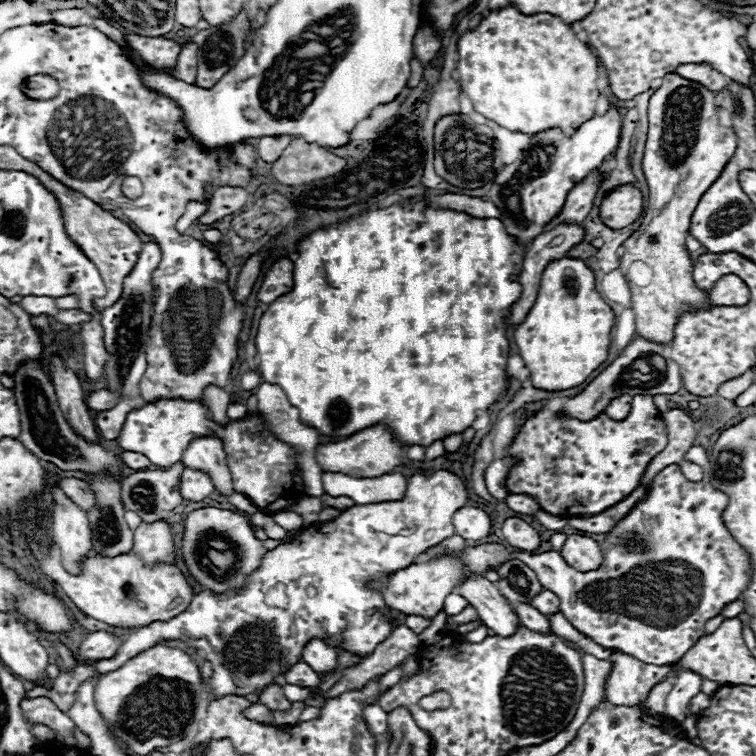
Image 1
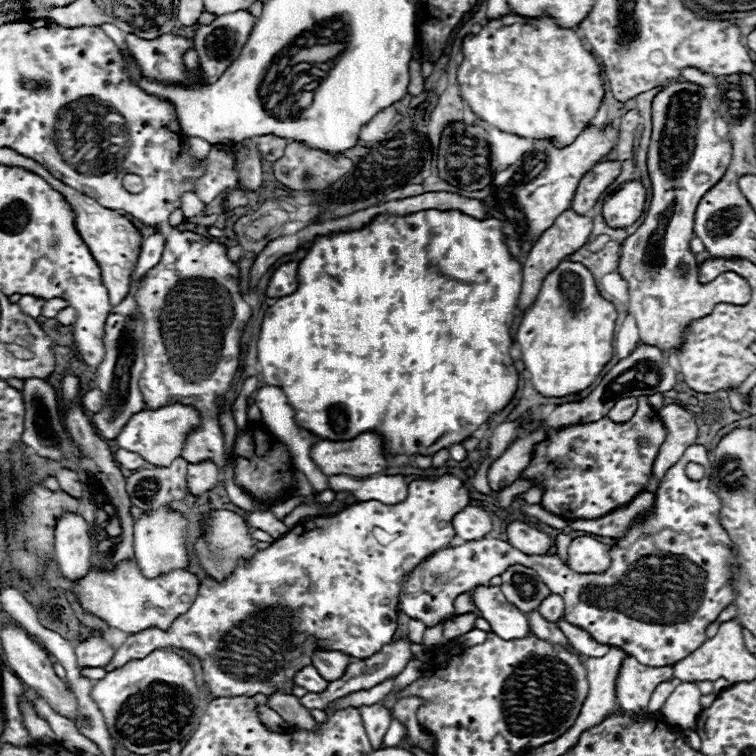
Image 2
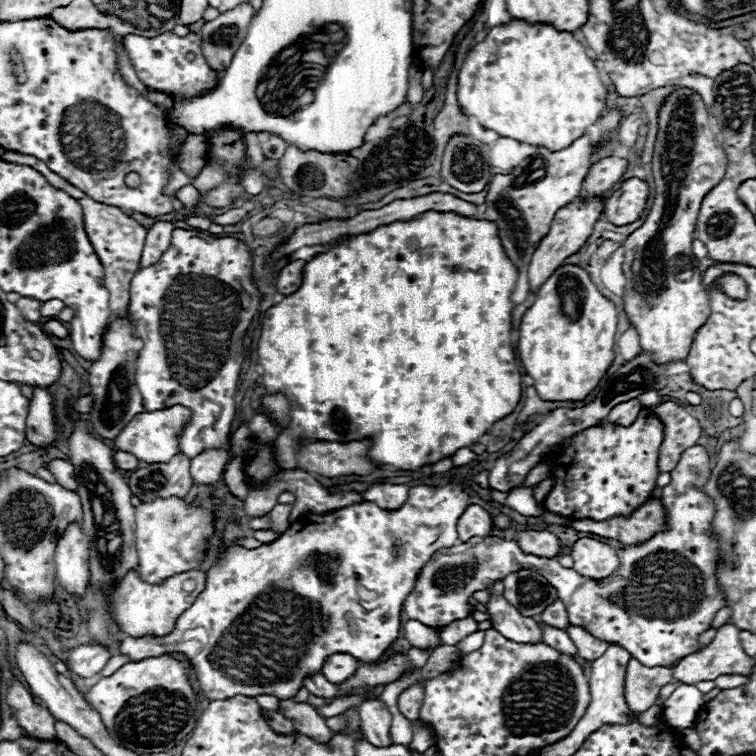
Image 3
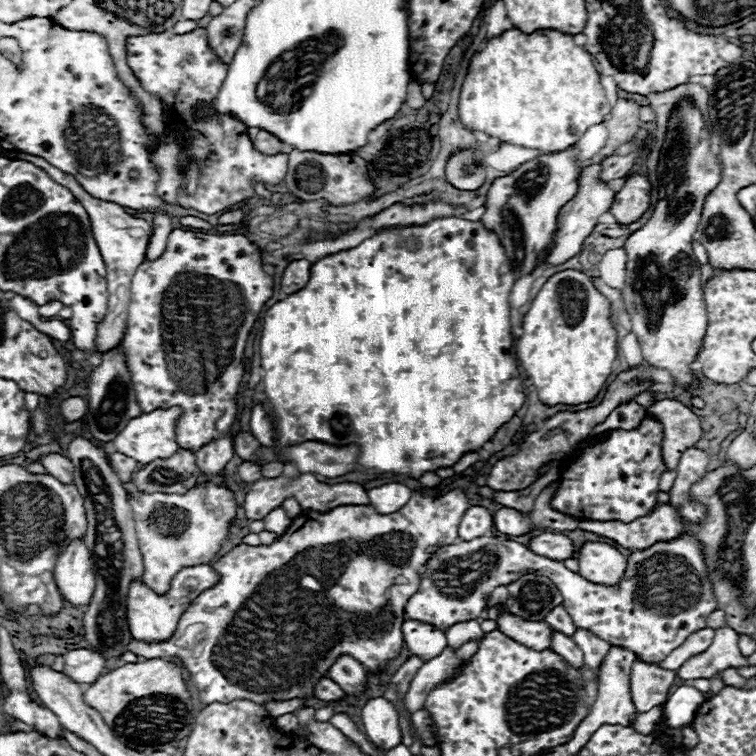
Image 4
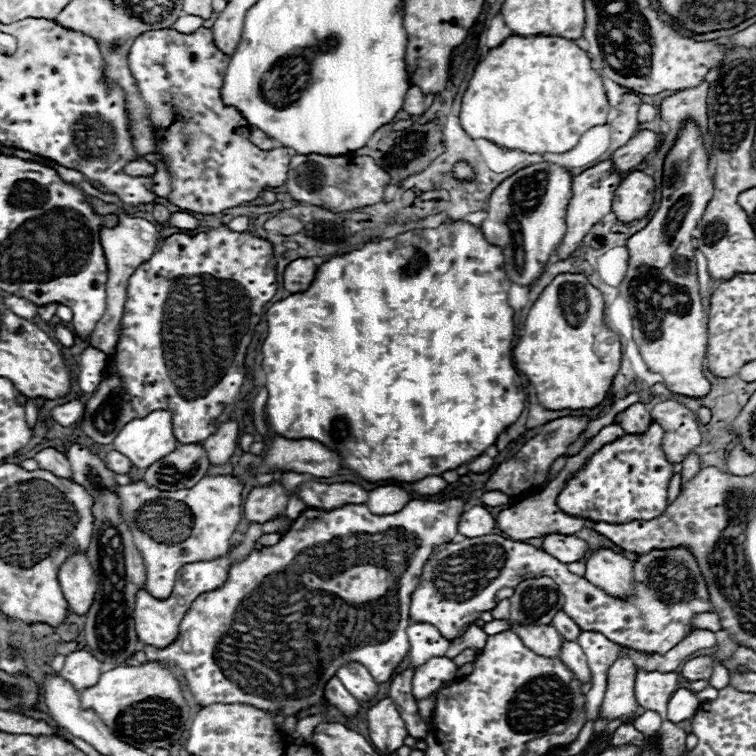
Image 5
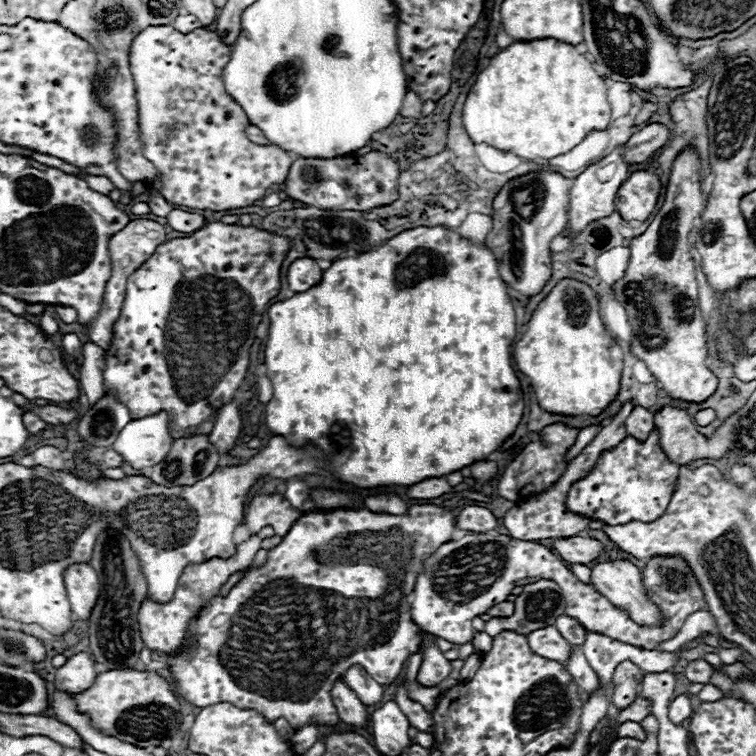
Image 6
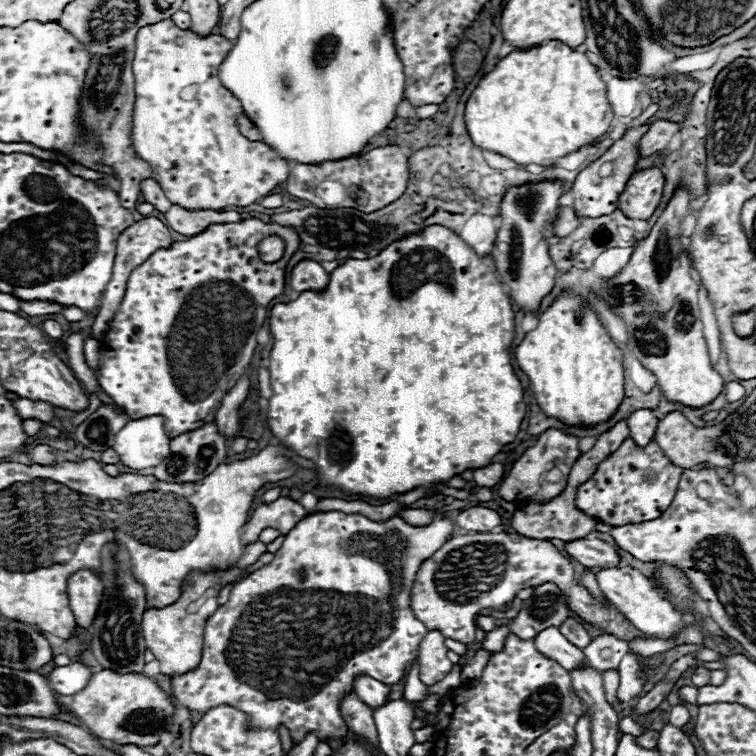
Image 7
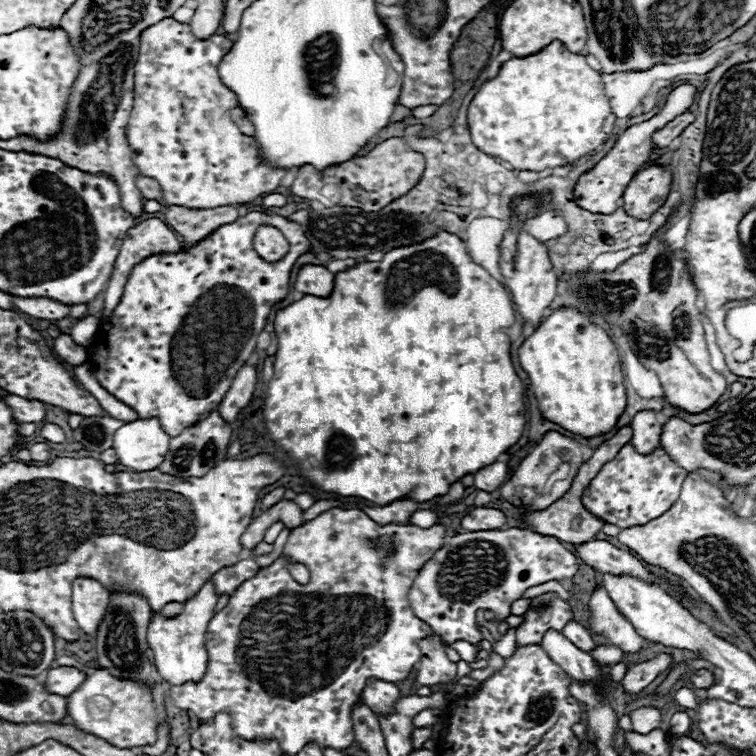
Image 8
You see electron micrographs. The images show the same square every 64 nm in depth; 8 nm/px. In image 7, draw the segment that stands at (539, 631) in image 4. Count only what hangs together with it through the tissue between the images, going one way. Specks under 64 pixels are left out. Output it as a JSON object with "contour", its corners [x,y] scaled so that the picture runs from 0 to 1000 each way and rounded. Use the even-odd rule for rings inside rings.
{"contour":[[[728,828],[717,836],[712,836],[712,841],[706,844],[706,854],[714,865],[720,865],[728,873],[735,873],[741,881],[746,881],[749,886],[762,884],[765,878],[775,876],[770,860],[765,860],[759,852],[754,852],[735,828]]]}

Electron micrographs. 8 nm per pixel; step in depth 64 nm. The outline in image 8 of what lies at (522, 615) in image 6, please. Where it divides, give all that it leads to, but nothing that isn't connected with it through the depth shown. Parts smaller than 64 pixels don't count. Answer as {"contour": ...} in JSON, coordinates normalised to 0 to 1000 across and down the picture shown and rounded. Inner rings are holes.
{"contour":[[[733,783],[704,791],[701,804],[693,810],[690,825],[683,831],[688,852],[714,852],[722,833],[743,833],[757,820],[754,802]]]}

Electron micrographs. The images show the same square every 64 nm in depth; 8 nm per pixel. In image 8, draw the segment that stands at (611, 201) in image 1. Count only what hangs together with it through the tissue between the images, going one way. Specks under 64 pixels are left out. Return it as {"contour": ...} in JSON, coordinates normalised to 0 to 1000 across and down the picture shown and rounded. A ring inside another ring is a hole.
{"contour":[[[860,220],[839,230],[823,257],[823,275],[839,288],[856,291],[878,270],[889,230],[876,220]]]}

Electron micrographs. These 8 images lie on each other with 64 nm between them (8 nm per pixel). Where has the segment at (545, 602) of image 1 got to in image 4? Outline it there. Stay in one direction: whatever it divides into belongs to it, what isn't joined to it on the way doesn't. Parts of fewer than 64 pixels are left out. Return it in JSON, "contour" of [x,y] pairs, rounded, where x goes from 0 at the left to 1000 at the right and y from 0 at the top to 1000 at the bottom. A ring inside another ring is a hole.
{"contour":[[[735,802],[733,807],[728,807],[728,810],[720,815],[720,823],[722,823],[725,828],[730,828],[730,833],[746,836],[746,839],[751,839],[751,841],[757,841],[759,833],[762,833],[762,828],[757,825],[757,820],[754,820],[751,810],[746,807],[746,802]]]}

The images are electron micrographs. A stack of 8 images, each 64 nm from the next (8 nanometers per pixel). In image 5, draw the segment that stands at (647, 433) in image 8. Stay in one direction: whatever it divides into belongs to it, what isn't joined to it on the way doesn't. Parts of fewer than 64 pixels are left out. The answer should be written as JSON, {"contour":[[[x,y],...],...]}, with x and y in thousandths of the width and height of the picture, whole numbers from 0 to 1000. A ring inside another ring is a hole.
{"contour":[[[844,532],[844,534],[831,537],[825,545],[815,548],[812,558],[817,558],[825,566],[825,571],[831,571],[831,574],[847,574],[857,566],[862,553],[860,553],[857,540]]]}

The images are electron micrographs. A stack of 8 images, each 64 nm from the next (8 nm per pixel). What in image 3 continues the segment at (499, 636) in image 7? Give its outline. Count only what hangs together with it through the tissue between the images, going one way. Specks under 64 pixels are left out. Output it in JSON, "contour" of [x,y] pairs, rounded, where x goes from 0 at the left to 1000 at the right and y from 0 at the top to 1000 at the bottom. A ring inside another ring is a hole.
{"contour":[[[619,815],[619,817],[601,820],[601,823],[595,823],[593,828],[587,828],[585,836],[582,836],[582,844],[585,844],[587,852],[601,854],[601,852],[608,849],[614,841],[619,841],[619,839],[624,839],[624,836],[630,836],[630,833],[632,833],[632,823],[630,823],[624,815]]]}

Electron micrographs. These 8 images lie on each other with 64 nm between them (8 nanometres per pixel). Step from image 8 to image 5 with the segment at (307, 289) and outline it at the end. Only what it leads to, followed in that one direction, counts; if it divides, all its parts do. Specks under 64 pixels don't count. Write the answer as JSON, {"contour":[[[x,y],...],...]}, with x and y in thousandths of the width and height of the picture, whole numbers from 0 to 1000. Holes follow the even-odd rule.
{"contour":[[[394,341],[384,347],[376,357],[376,384],[386,389],[405,384],[415,370],[415,362],[418,362],[418,349],[413,347],[413,341]]]}

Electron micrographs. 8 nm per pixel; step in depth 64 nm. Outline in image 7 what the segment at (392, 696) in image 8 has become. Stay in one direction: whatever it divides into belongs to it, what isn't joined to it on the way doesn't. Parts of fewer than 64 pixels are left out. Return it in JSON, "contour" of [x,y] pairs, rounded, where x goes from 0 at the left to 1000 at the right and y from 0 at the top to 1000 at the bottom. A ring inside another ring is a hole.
{"contour":[[[479,892],[479,894],[471,894],[466,910],[468,910],[468,918],[471,918],[481,931],[487,931],[489,937],[505,934],[505,931],[511,929],[513,918],[516,918],[516,907],[500,902],[500,899],[489,897],[489,894],[481,894],[481,892]]]}

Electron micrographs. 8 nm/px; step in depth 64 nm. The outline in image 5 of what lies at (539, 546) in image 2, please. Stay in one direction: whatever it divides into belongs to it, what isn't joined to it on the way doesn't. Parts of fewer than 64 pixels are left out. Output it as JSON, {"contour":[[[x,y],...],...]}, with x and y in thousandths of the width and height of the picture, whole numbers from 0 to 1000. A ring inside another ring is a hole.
{"contour":[[[722,706],[717,712],[714,725],[746,746],[770,741],[778,730],[778,720],[772,714],[765,714],[759,709],[746,709],[746,706]]]}

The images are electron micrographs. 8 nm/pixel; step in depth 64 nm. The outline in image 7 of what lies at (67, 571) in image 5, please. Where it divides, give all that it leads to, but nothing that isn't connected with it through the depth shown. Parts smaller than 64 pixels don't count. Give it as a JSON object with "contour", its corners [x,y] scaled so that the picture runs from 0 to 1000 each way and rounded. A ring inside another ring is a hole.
{"contour":[[[108,751],[93,759],[90,791],[93,791],[95,812],[106,828],[116,831],[122,825],[122,817],[127,815],[135,786],[138,786],[138,775],[122,754]]]}

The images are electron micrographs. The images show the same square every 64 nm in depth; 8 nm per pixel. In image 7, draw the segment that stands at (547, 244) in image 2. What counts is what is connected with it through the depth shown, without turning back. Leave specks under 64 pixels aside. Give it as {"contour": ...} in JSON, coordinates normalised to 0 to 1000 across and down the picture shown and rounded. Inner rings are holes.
{"contour":[[[849,164],[849,167],[839,167],[831,172],[831,177],[825,183],[820,183],[817,188],[812,188],[812,193],[788,214],[783,214],[778,222],[772,222],[759,243],[757,243],[757,275],[767,288],[791,288],[791,286],[802,286],[810,283],[817,275],[817,259],[823,257],[828,241],[833,238],[833,233],[839,230],[839,217],[844,214],[844,204],[839,190],[849,183],[849,177],[854,177],[860,167]]]}

